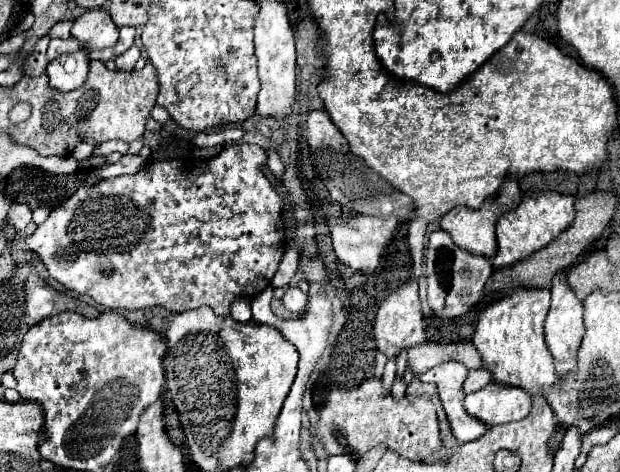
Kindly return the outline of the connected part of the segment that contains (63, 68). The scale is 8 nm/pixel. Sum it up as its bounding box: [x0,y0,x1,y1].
[47,50,89,92]

